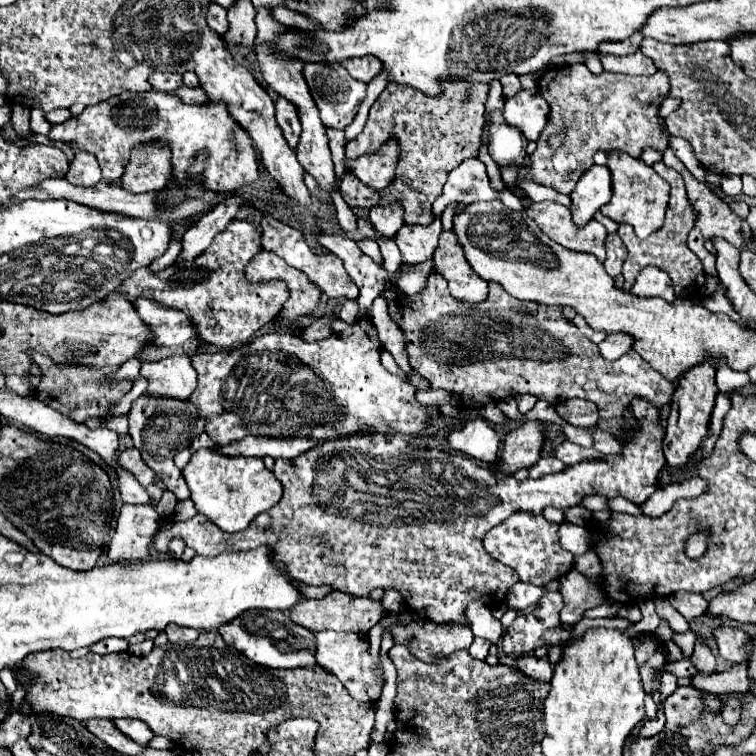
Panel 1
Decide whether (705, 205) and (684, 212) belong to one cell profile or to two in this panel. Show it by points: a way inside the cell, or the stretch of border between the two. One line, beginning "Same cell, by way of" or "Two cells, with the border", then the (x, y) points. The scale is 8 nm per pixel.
Two cells, with the border (678, 173), (683, 177), (688, 199), (691, 200), (692, 205), (698, 212), (695, 227), (690, 231), (687, 238), (688, 247), (693, 251)

